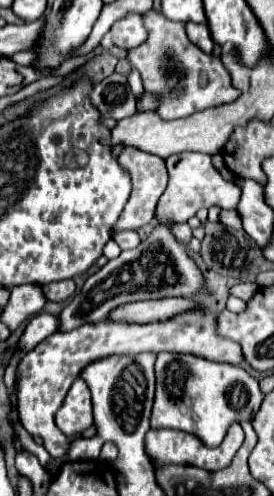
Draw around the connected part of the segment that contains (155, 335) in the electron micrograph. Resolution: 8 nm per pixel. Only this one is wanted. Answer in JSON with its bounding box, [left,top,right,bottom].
[16,309,244,457]

